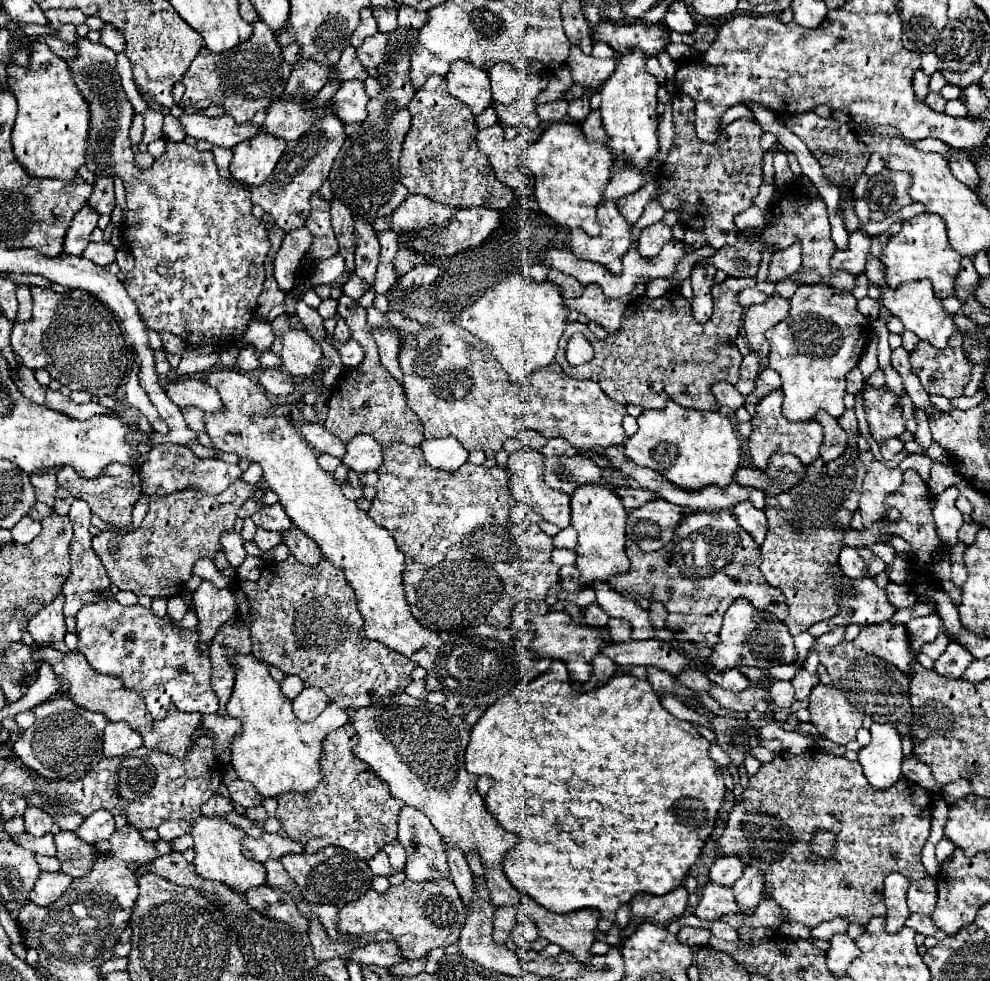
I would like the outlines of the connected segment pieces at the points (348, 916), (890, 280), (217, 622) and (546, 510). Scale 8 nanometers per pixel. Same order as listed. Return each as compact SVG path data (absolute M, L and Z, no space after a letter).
M405 879L401 885L389 887L387 893L377 893L369 889L357 901L347 903L339 909L339 929L349 931L349 935L371 935L385 931L395 937L405 959L421 959L435 947L447 947L457 943L459 931L465 925L467 907L455 891L453 881L421 881L413 883Z
M921 213L913 219L907 219L899 233L891 235L881 261L885 265L885 283L887 287L897 287L905 281L917 281L917 279L929 279L933 283L933 293L937 299L947 299L955 295L955 277L961 269L961 255L951 249L947 241L947 229L939 215Z
M203 581L193 593L193 603L195 615L199 619L199 643L203 643L203 647L209 647L217 635L217 629L225 621L237 617L235 595L231 591L219 591L211 581Z
M523 447L523 449L517 449L513 453L509 453L509 489L513 493L513 497L519 501L519 503L525 503L529 505L535 513L539 513L547 523L553 523L561 529L569 527L571 523L571 497L563 491L555 491L551 487L545 485L543 481L543 473L545 473L545 467L543 467L543 455L535 449L529 449L529 447Z

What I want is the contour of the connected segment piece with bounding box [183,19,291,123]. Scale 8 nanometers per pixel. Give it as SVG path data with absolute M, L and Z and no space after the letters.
M257 19L253 27L253 35L245 43L225 53L213 53L207 47L201 47L183 77L183 85L187 87L183 103L187 107L205 109L211 103L221 105L237 123L247 123L259 109L265 109L279 99L287 83L287 75L291 73L291 65L281 57L281 47L277 45L273 31L263 25L261 19Z

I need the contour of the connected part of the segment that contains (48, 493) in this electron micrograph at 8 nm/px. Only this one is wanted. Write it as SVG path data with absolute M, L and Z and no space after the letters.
M43 473L43 475L31 475L31 485L35 487L35 497L41 503L47 503L53 507L55 501L55 489L57 489L57 481L53 473Z

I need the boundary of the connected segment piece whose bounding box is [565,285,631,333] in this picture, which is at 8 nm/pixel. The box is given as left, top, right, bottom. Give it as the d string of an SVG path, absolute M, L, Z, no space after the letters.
M587 285L581 297L565 299L565 305L569 309L583 313L585 317L589 317L589 321L601 325L607 333L615 333L621 327L621 317L629 307L629 303L631 297L619 297L619 299L605 297L599 285Z

